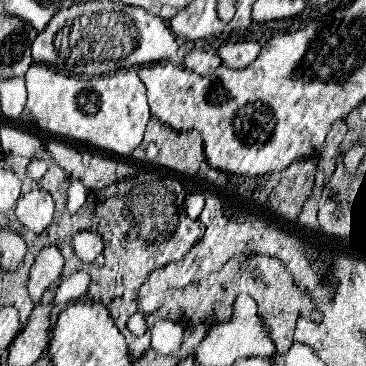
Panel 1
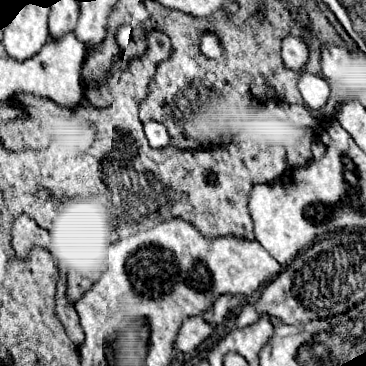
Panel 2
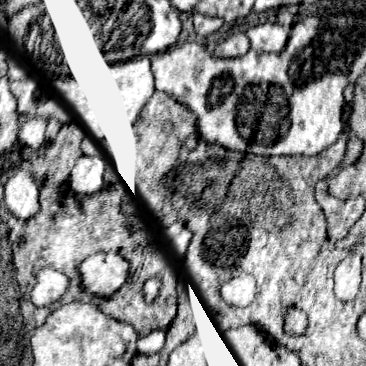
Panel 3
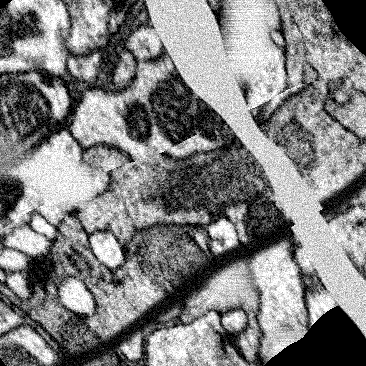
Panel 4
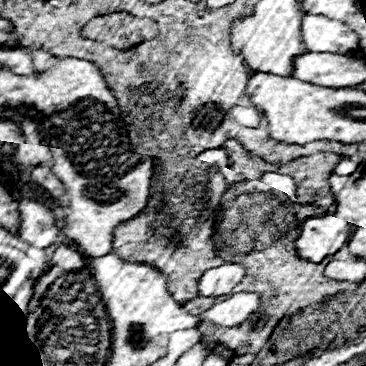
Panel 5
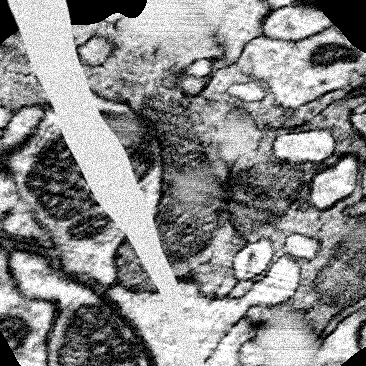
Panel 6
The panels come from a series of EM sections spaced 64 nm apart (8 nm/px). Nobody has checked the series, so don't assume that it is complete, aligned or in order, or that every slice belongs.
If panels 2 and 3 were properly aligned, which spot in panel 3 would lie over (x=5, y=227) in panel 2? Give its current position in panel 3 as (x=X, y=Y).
(x=357, y=241)

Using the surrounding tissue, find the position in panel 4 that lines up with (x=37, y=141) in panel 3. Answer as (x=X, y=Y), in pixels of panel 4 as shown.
(x=51, y=249)

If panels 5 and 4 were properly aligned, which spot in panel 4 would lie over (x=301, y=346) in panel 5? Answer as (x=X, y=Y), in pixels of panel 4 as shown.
(x=69, y=345)

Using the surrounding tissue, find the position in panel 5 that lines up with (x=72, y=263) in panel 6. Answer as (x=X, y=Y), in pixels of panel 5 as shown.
(x=78, y=223)

